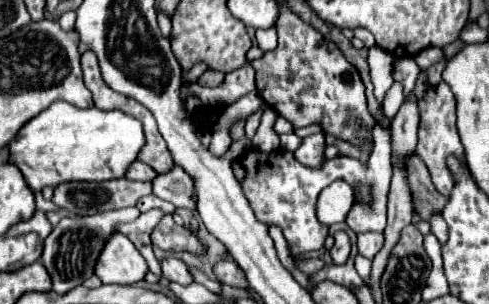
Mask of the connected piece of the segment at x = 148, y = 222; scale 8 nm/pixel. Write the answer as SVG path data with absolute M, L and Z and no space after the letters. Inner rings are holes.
M151 209L143 215L139 215L139 219L135 223L127 223L127 225L121 225L119 227L119 233L127 235L131 239L131 243L139 249L139 253L147 259L149 263L149 269L151 273L155 275L161 275L159 271L159 263L153 255L153 245L151 245L151 233L155 229L155 223L159 223L163 219L163 211L161 209Z

